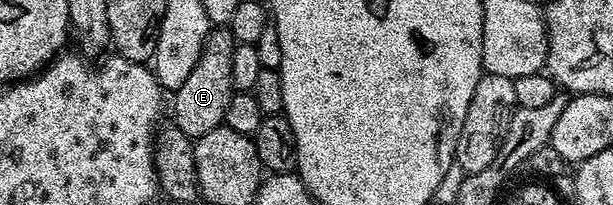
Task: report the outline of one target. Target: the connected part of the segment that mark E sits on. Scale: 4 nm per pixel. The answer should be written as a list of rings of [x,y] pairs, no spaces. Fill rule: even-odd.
[[[211,28],[206,41],[202,44],[200,59],[196,63],[196,67],[192,67],[192,75],[188,75],[188,79],[184,79],[184,83],[180,83],[180,87],[173,90],[174,121],[172,121],[172,125],[173,128],[179,129],[185,137],[191,139],[203,137],[204,135],[208,135],[208,131],[218,128],[219,125],[225,122],[228,103],[232,99],[234,92],[236,92],[232,83],[232,55],[234,54],[235,44],[236,42],[229,28]]]

